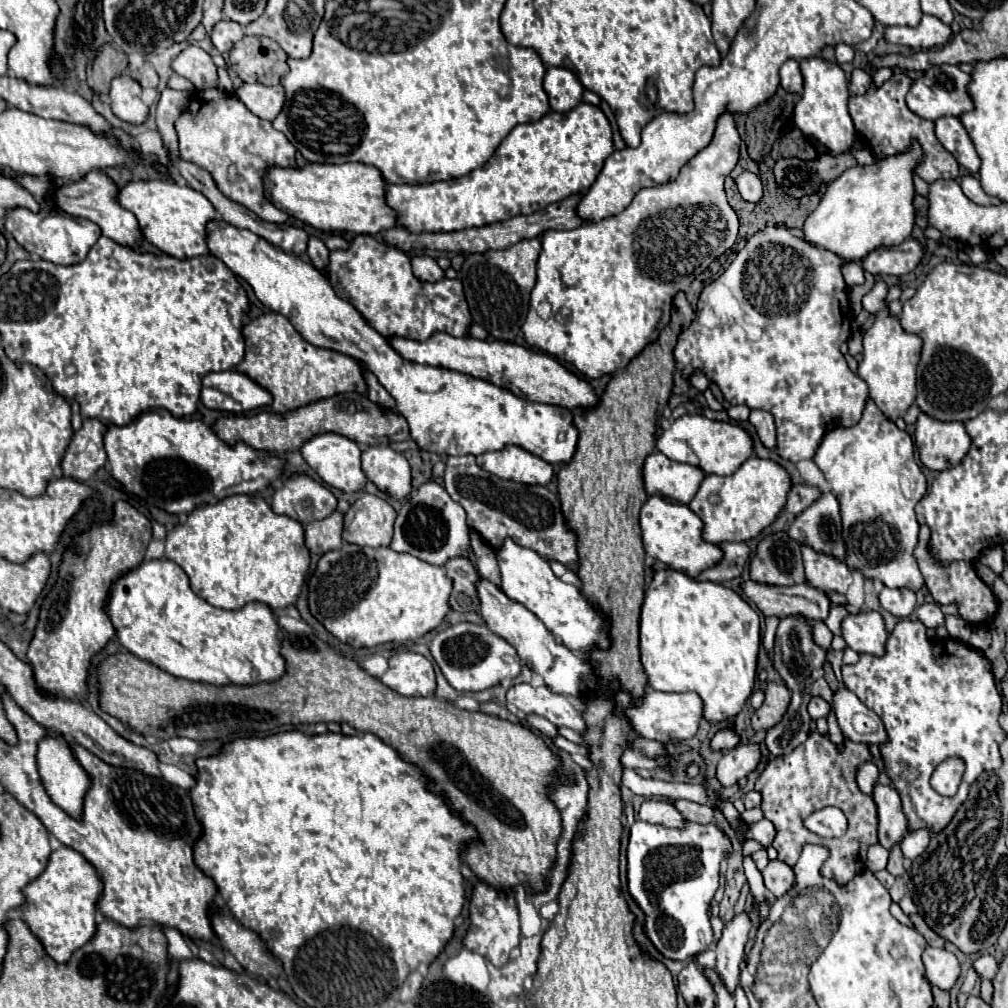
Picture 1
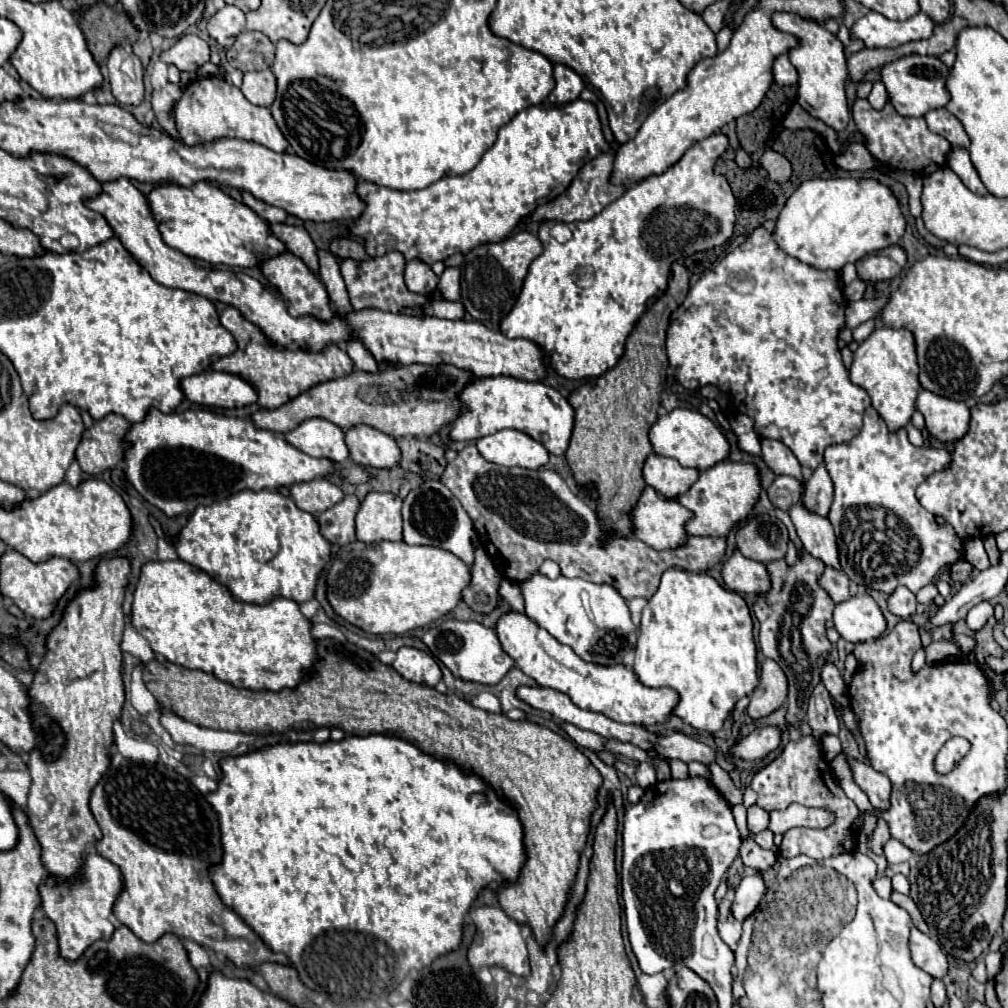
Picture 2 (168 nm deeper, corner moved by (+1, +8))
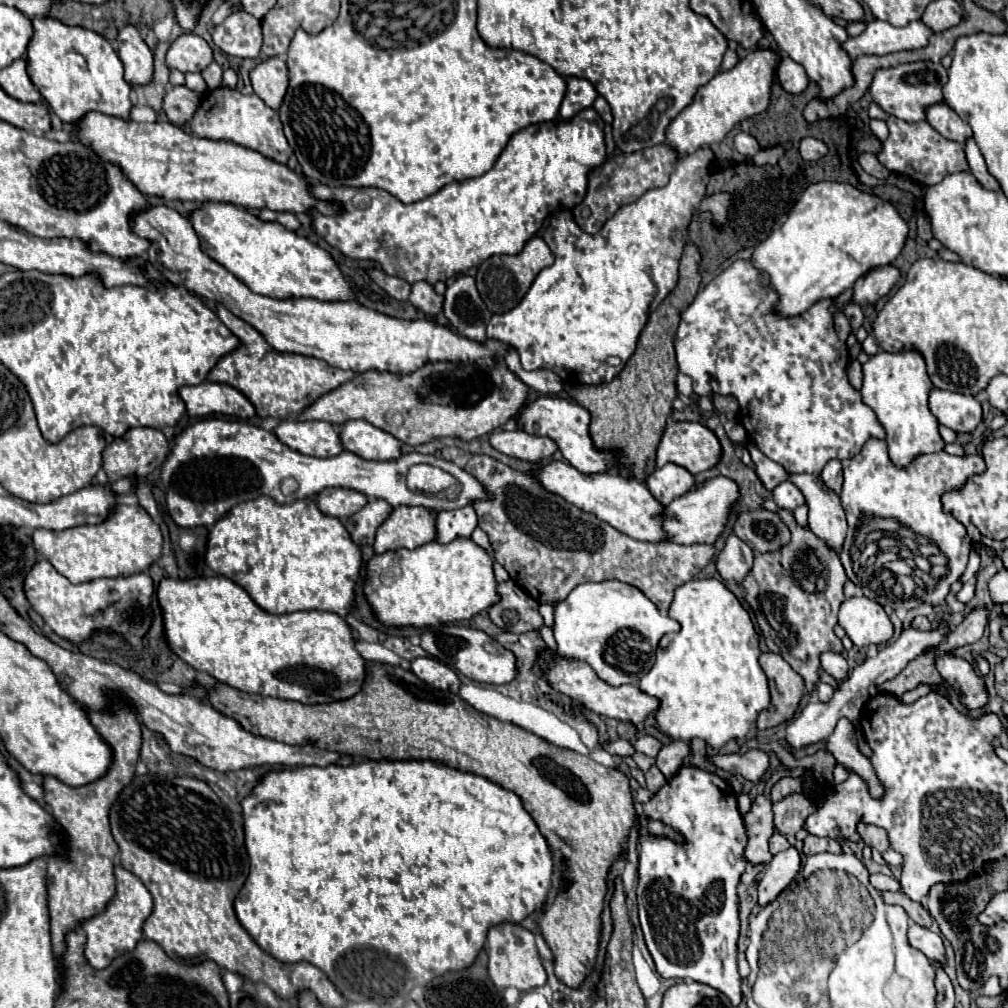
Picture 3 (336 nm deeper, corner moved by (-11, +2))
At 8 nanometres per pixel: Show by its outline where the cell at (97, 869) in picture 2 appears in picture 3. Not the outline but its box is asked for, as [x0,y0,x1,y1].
[82,865,154,969]

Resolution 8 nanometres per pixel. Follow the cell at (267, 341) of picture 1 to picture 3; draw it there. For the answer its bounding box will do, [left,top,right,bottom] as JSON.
[208,303,354,419]

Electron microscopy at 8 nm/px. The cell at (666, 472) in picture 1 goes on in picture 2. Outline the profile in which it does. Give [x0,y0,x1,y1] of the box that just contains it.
[644,453,698,499]

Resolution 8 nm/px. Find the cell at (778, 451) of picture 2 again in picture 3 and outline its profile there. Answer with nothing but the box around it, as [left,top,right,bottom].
[790,475,846,551]

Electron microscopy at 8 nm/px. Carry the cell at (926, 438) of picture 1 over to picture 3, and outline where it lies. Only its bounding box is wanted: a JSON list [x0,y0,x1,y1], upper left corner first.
[928,387,982,433]

